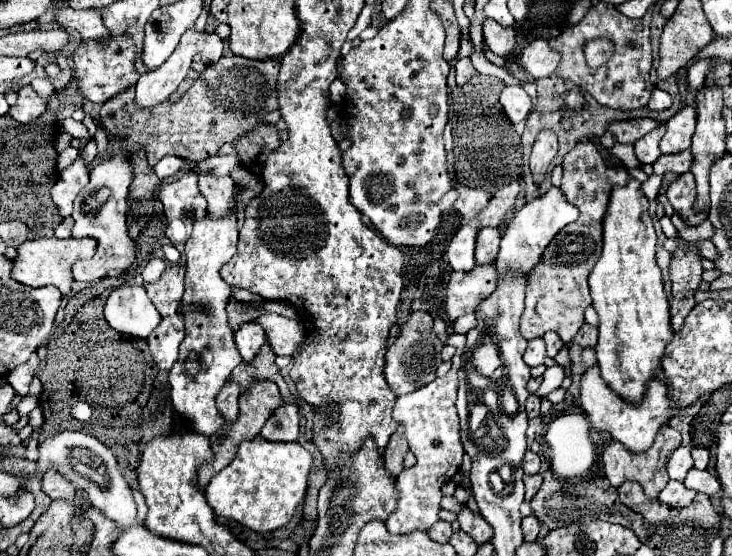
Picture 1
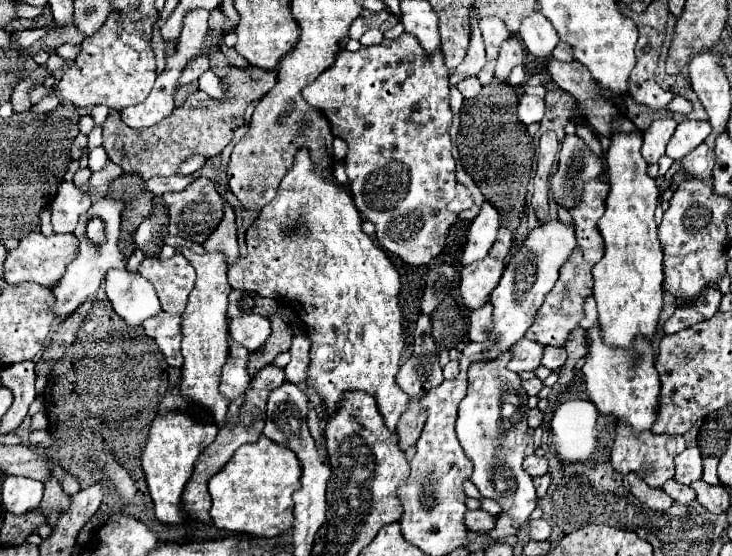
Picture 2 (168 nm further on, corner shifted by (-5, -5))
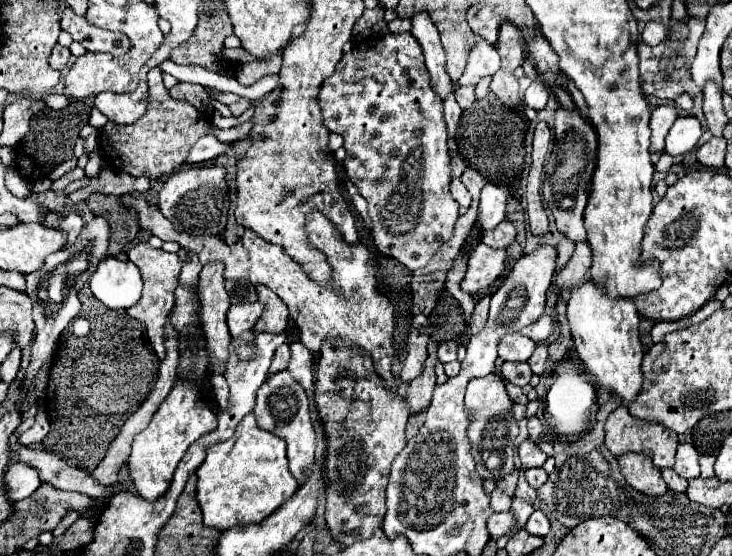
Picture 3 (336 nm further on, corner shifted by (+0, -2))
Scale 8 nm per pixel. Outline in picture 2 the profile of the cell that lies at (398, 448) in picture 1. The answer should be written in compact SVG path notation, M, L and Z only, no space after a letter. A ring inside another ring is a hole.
M411 398L407 404L407 410L401 414L401 418L397 422L397 436L399 436L403 450L407 450L409 446L413 446L419 440L421 430L427 420L427 412L419 406L419 400L421 398Z

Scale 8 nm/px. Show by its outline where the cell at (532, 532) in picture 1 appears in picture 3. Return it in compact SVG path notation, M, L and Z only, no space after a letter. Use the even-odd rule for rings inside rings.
M536 509L536 511L530 515L530 519L528 519L528 523L526 523L524 529L526 529L528 533L532 533L532 535L546 537L548 531L550 531L550 523L548 523L546 515L544 515L540 509Z

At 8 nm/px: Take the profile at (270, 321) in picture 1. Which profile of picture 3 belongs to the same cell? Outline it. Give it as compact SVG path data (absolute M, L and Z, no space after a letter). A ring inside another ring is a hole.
M296 341L296 343L290 343L290 365L288 365L288 371L290 375L304 387L304 389L312 389L314 385L314 357L310 351L306 351L306 347Z

